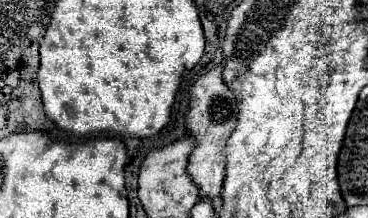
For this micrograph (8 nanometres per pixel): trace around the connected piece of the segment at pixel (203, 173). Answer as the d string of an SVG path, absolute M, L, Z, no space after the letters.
M213 68L207 74L203 74L189 90L189 110L185 114L185 128L195 138L195 148L189 154L187 174L199 188L201 198L215 200L221 196L223 186L223 148L227 144L227 138L231 130L237 124L237 102L235 94L225 86L221 78L221 68Z

